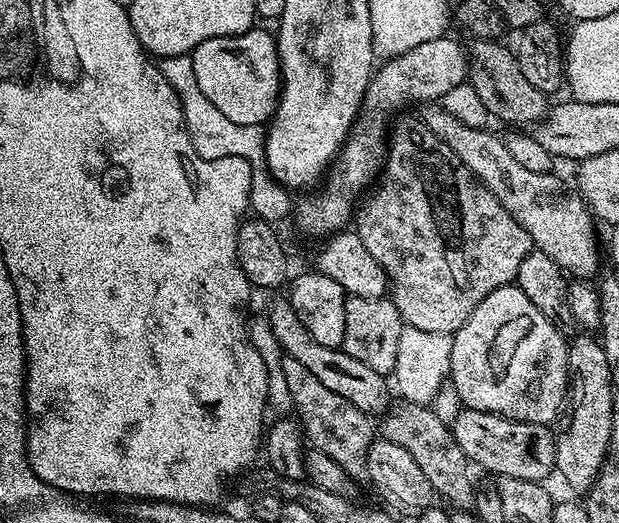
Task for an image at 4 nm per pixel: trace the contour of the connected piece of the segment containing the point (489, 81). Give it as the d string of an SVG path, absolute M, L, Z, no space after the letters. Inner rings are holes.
M495 40L471 41L468 80L478 98L482 98L482 103L486 105L489 117L496 119L497 116L508 124L516 124L512 126L535 126L548 115L549 97L538 90L538 86L530 86L530 81L522 74L522 66L518 66L515 51L502 45Z

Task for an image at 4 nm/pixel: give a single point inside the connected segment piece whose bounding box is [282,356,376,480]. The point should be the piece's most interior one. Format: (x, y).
(330, 423)

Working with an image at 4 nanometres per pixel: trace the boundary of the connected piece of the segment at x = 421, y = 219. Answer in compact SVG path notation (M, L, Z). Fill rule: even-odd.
M419 119L404 120L391 129L382 171L367 196L355 217L354 230L374 262L382 266L394 288L400 291L399 299L408 303L397 303L396 309L405 325L414 330L455 334L486 294L494 294L494 290L515 281L522 258L534 251L530 234L514 222L510 210Z

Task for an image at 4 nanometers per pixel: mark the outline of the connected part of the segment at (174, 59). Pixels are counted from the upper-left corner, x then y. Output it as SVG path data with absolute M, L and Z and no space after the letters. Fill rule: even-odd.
M191 55L165 56L159 61L158 67L161 74L170 82L170 86L180 98L180 105L184 111L186 130L194 142L194 150L203 160L223 161L225 158L239 158L241 161L252 165L252 189L248 199L251 211L261 220L277 222L293 215L293 193L279 184L267 170L264 163L264 133L265 129L259 124L254 126L238 126L238 122L230 122L226 114L222 114L210 103L210 98L198 90L198 78L194 75Z

